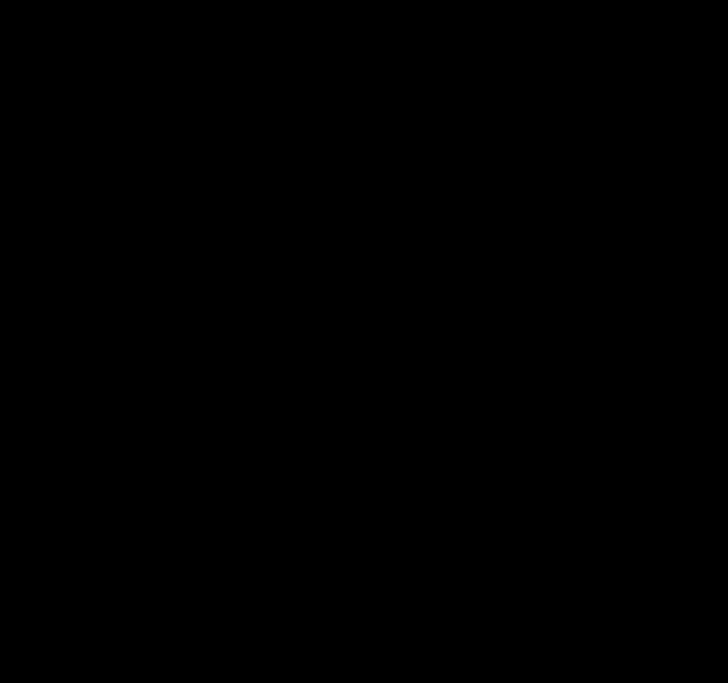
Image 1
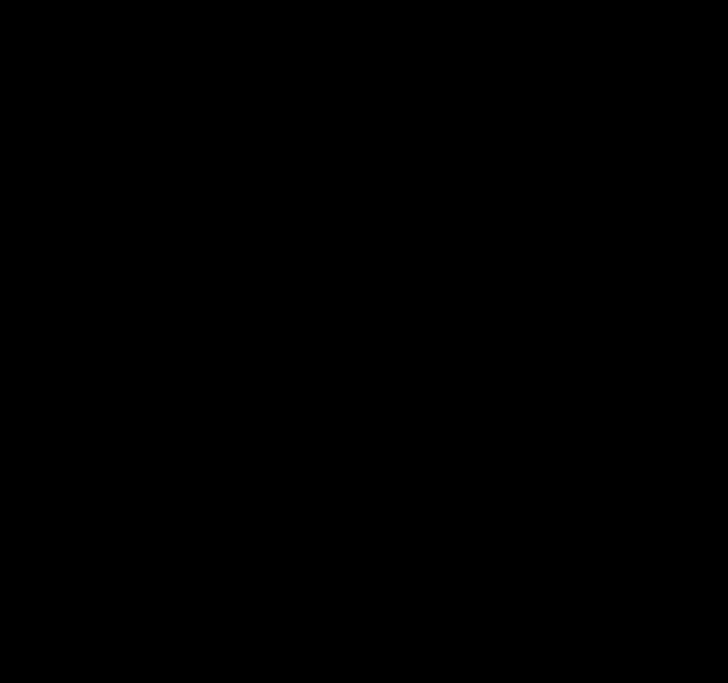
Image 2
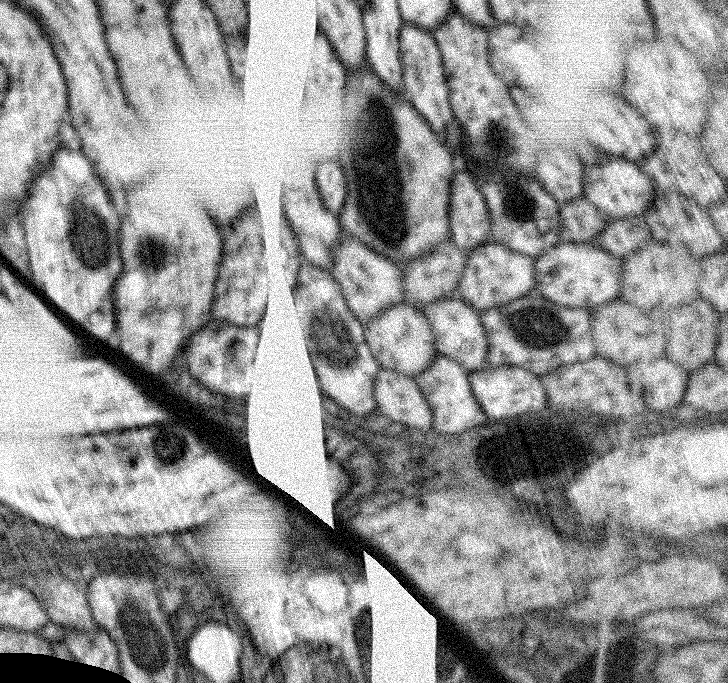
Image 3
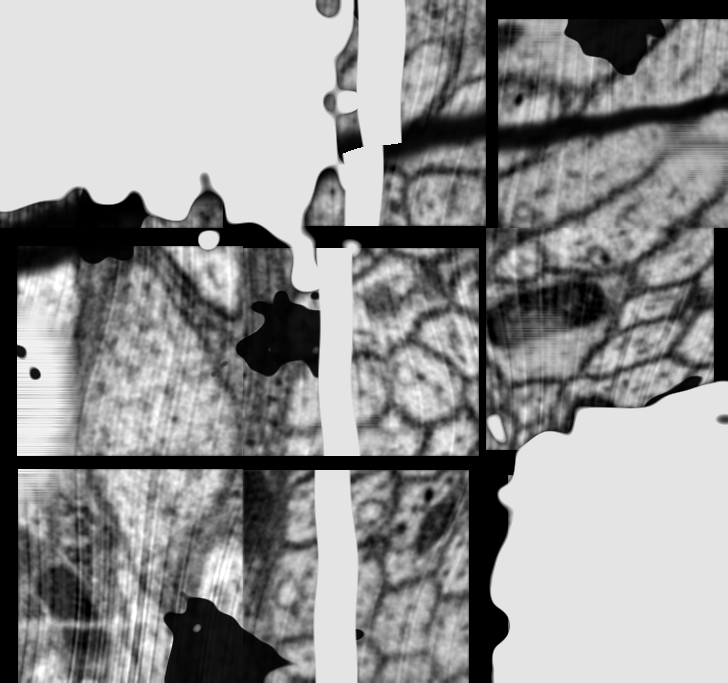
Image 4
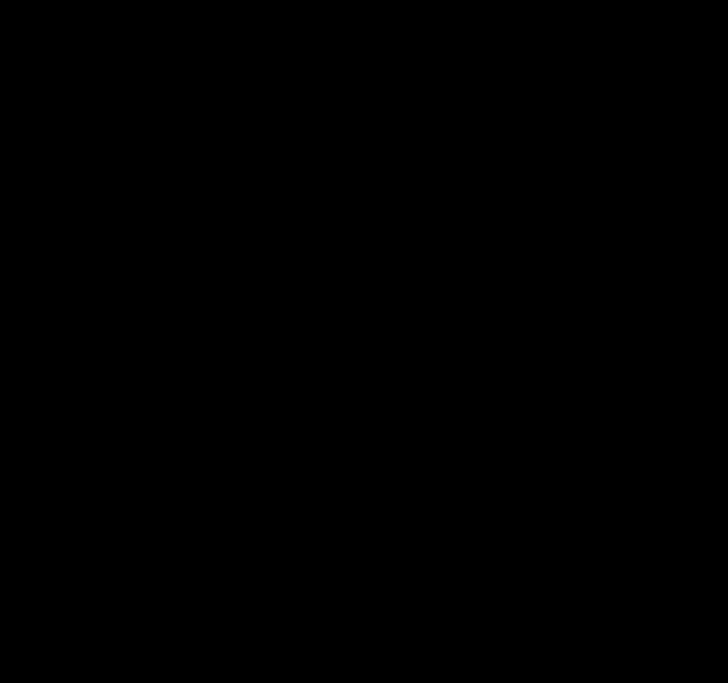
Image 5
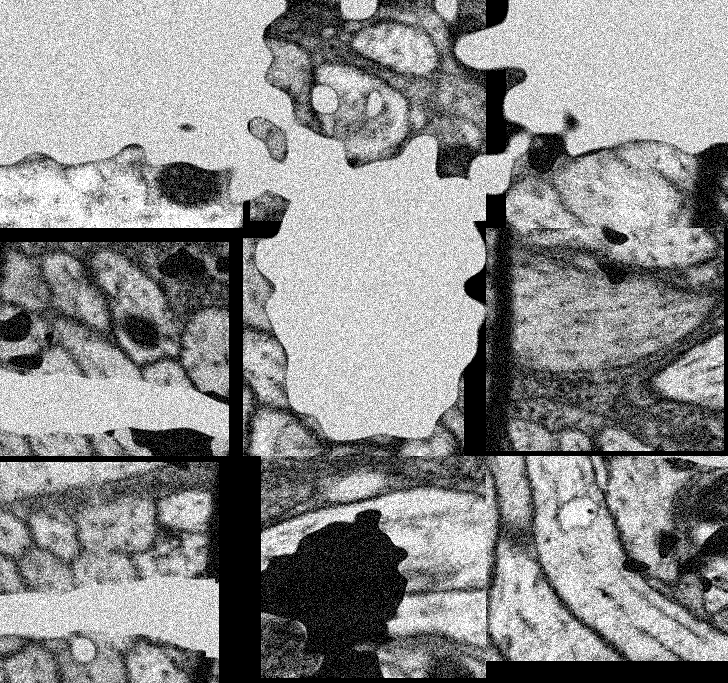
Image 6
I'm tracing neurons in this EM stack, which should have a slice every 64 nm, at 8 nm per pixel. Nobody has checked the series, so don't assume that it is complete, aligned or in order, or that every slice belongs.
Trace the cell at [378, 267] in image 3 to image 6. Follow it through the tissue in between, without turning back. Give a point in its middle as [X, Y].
[63, 441]

